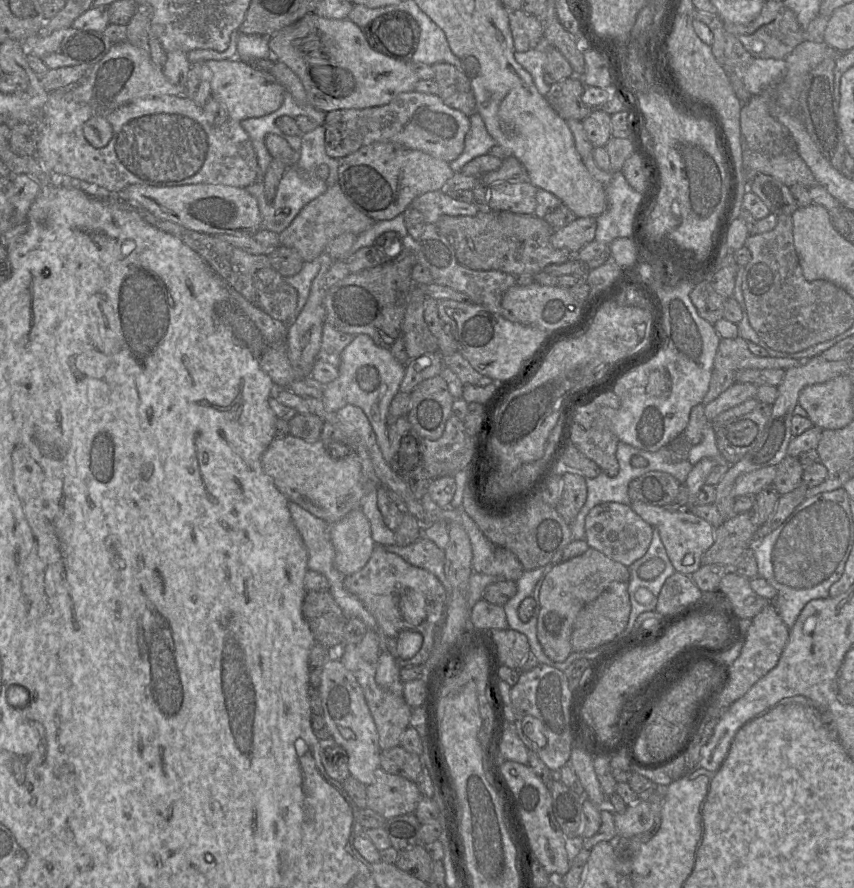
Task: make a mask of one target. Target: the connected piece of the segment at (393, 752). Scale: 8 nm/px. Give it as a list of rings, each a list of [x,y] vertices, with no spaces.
[[[395,746],[380,752],[380,768],[389,774],[401,776],[417,784],[423,764],[419,755]]]

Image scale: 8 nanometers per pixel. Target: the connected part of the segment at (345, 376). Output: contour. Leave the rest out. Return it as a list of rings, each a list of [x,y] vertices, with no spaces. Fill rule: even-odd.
[[[365,334],[354,336],[341,353],[338,377],[323,385],[323,403],[325,409],[336,413],[345,405],[354,405],[362,409],[376,435],[382,456],[390,464],[392,451],[387,433],[386,417],[391,401],[399,392],[405,375],[405,365],[391,354],[389,349],[377,346],[371,337]]]

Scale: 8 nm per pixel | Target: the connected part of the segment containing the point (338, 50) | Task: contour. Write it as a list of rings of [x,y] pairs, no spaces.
[[[323,14],[302,16],[286,27],[275,33],[268,39],[269,49],[271,51],[273,60],[285,64],[290,68],[301,81],[305,92],[307,94],[308,105],[317,110],[318,112],[328,112],[331,109],[343,106],[360,106],[360,107],[371,107],[371,106],[381,106],[389,103],[392,99],[404,92],[410,92],[415,90],[415,86],[419,81],[419,77],[413,70],[411,63],[409,61],[397,60],[392,57],[387,56],[375,50],[367,41],[363,29],[357,26],[354,22],[346,18],[330,18]]]

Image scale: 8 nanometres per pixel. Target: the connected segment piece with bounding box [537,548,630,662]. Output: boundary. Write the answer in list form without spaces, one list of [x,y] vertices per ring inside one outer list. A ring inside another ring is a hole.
[[[594,548],[555,565],[544,577],[539,591],[537,638],[547,657],[555,662],[566,660],[572,652],[572,626],[580,610],[599,597],[612,582],[628,582],[629,578],[628,567]]]

